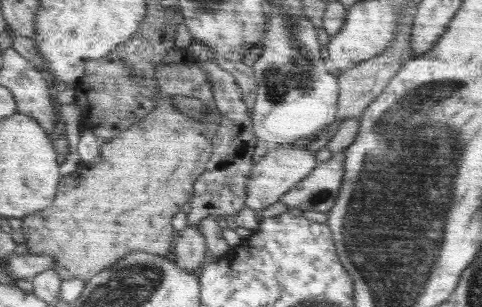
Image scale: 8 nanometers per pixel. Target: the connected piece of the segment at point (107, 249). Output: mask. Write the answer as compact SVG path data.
M182 50L179 53L171 52L170 61L166 62L166 67L162 67L162 91L166 91L166 105L160 106L152 114L149 114L142 123L132 126L120 136L108 141L104 141L102 153L93 162L81 161L78 169L61 181L58 197L50 208L38 211L33 215L28 215L23 219L22 231L25 235L26 245L28 245L29 253L46 254L56 258L56 267L54 270L60 274L62 279L80 278L84 279L88 284L92 278L101 274L102 271L114 266L114 264L126 258L126 255L136 250L146 250L160 256L173 256L176 242L176 229L172 225L174 215L182 212L182 207L186 203L191 203L195 196L195 187L197 181L209 169L210 160L215 153L215 138L218 135L221 125L223 124L224 114L218 107L218 99L215 98L214 83L210 82L210 73L205 69L205 62L202 59L195 58L190 50Z

